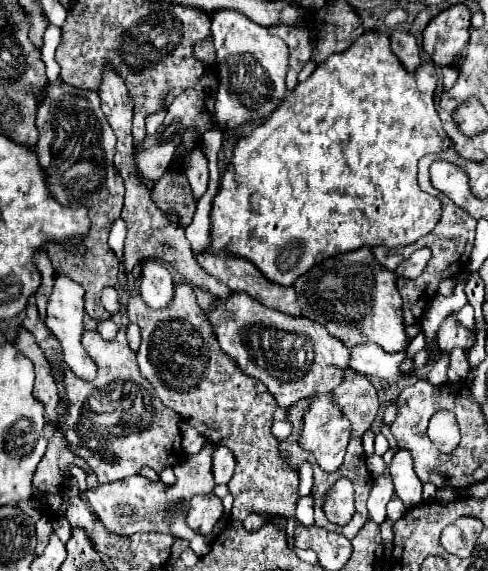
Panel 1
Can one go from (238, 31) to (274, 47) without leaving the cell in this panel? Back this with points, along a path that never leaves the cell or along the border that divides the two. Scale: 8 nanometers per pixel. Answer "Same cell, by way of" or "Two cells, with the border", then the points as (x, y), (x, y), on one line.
Same cell, by way of (252, 47)

